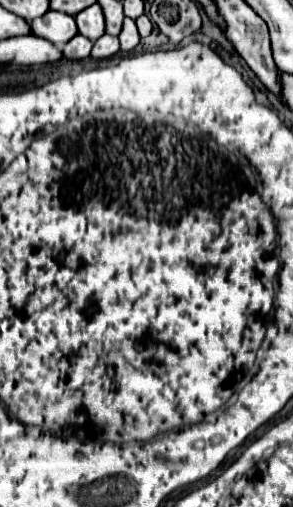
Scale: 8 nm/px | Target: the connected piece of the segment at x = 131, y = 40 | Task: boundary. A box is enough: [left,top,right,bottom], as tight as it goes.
[118,19,140,51]

